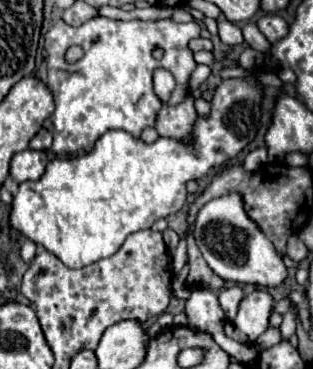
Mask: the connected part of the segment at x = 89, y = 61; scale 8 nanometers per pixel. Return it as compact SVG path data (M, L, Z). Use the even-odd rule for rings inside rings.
M97 16L81 26L69 26L63 20L57 20L53 24L53 28L47 32L45 36L45 50L47 50L47 84L55 96L55 112L51 116L53 120L53 146L51 152L53 154L75 154L75 152L91 152L95 140L99 136L103 136L103 132L107 130L125 130L131 136L139 138L143 128L147 126L155 126L155 116L159 114L161 108L161 100L155 96L153 88L151 88L151 74L155 68L167 68L175 80L177 86L169 98L169 104L179 104L179 100L183 100L183 96L187 96L187 88L189 88L189 78L197 66L197 62L193 60L193 52L187 48L187 42L191 38L199 36L199 24L195 20L187 22L187 24L177 24L171 18L167 20L155 20L155 22L143 22L143 20L131 20L131 22L119 22L119 20L109 20L103 16ZM69 46L81 46L83 48L83 58L69 64L65 60L65 52ZM159 46L163 48L163 58L155 60L151 56L151 50Z

